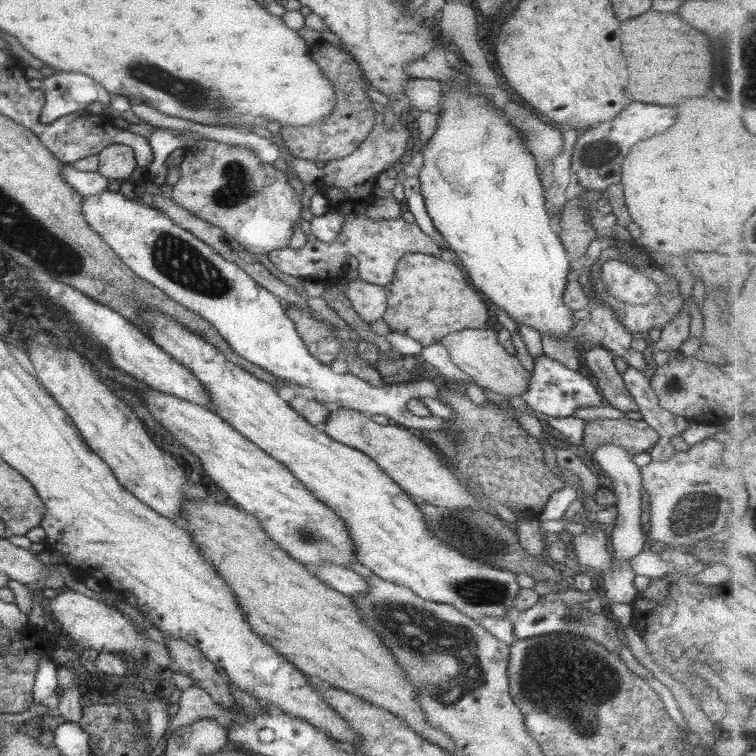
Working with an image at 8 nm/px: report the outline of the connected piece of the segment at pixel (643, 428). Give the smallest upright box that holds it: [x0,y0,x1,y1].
[580,419,658,456]

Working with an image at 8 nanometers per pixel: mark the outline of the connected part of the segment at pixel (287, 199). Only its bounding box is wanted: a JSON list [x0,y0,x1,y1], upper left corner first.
[169,139,302,254]

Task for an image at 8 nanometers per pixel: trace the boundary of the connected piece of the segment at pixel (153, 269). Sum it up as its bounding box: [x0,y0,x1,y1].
[81,191,446,431]

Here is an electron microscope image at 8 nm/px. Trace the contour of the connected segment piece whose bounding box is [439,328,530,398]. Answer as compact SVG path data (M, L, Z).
M463 329L445 335L440 342L450 356L450 362L460 368L470 380L482 389L499 396L521 396L527 389L530 374L523 369L515 355L509 354L499 343L496 332L487 329Z

